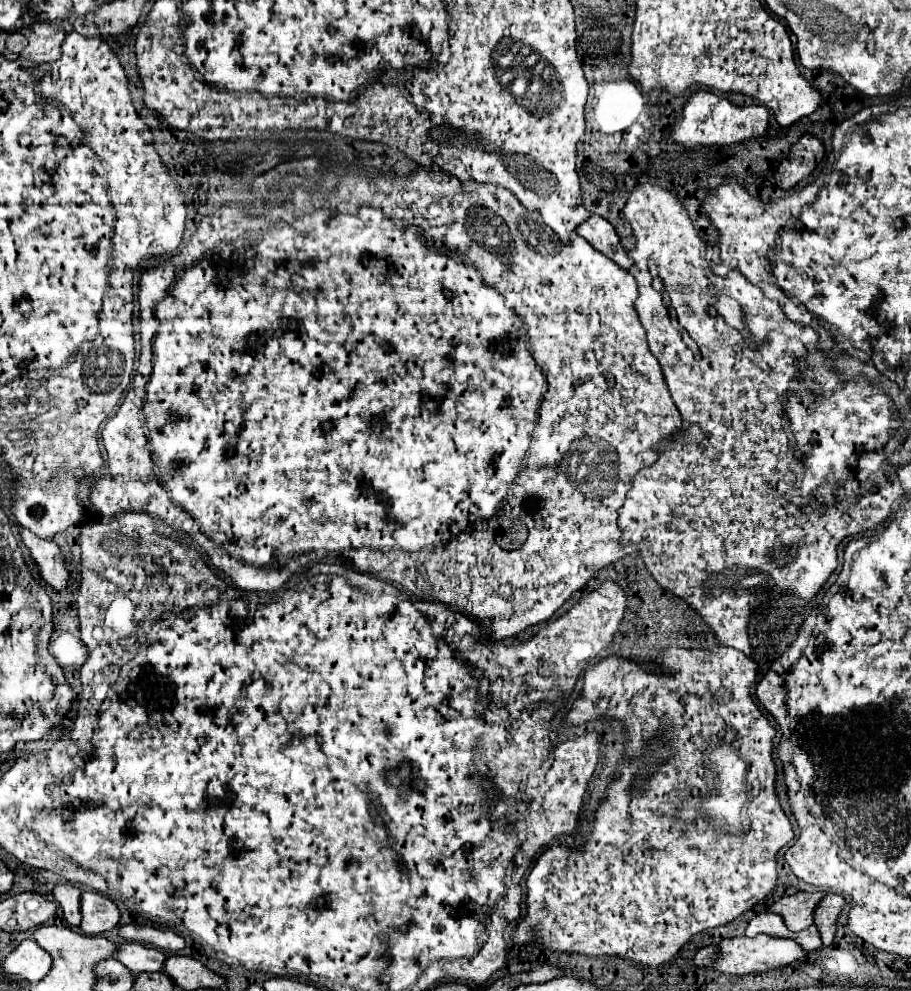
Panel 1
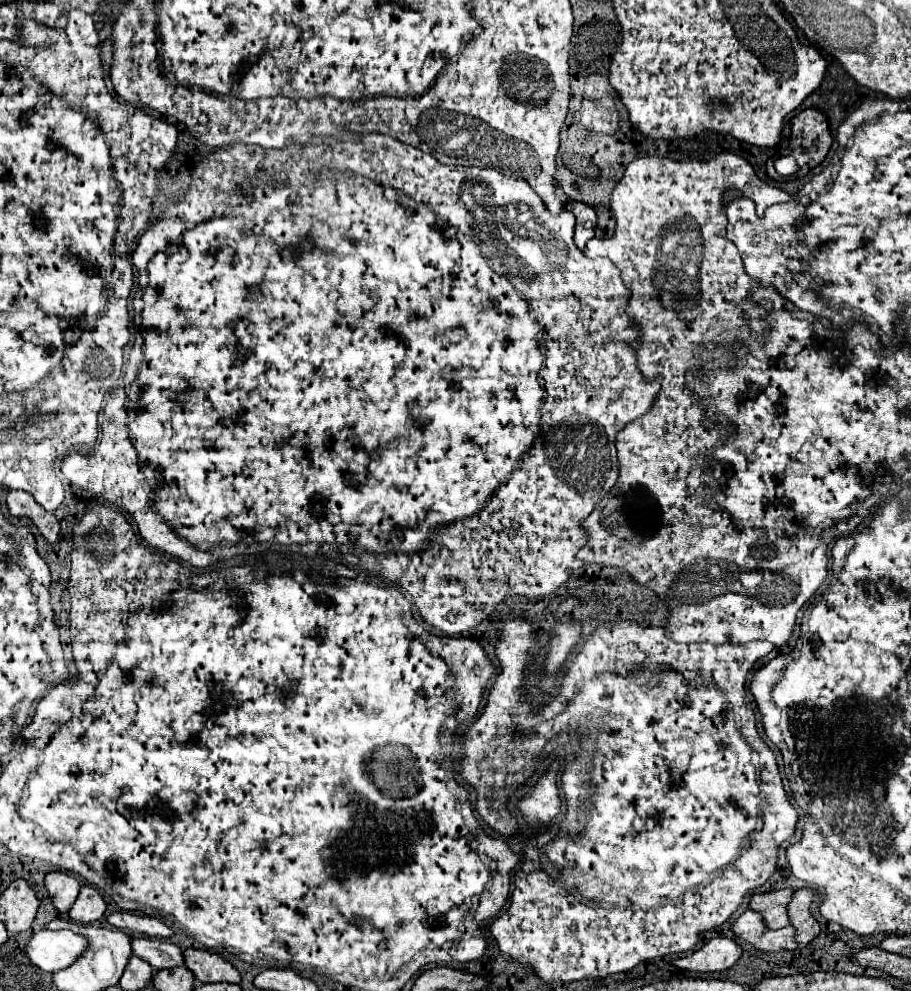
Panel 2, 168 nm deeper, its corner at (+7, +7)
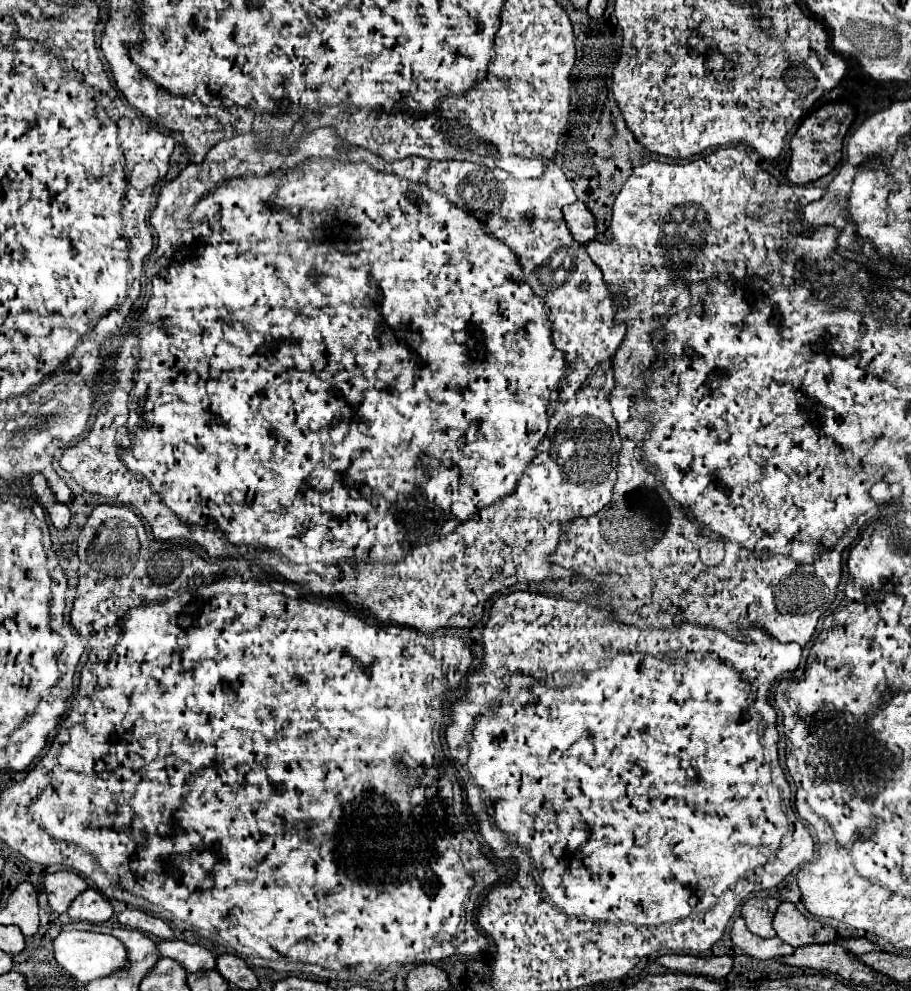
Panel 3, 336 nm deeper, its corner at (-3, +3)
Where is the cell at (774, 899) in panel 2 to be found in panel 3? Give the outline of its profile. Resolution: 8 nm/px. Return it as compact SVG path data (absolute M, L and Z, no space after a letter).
M752 897L742 905L742 919L746 921L746 927L758 935L758 937L776 937L776 931L772 929L772 917L776 913L780 901L772 897Z

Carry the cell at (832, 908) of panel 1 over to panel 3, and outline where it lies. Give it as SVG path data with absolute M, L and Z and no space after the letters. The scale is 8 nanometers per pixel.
M780 903L774 915L776 935L792 947L814 943L814 931L816 931L814 923L816 921L804 917L792 903Z

